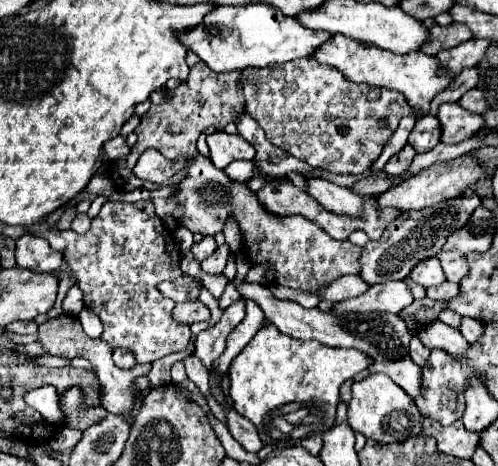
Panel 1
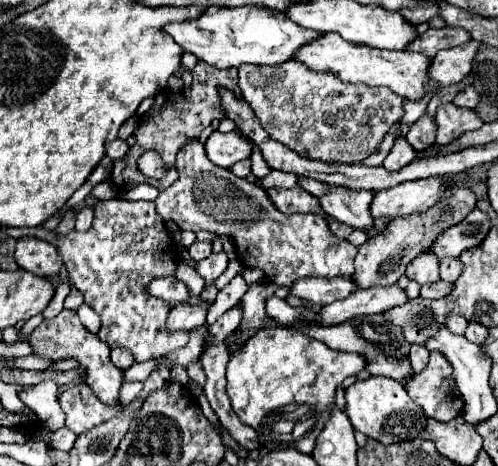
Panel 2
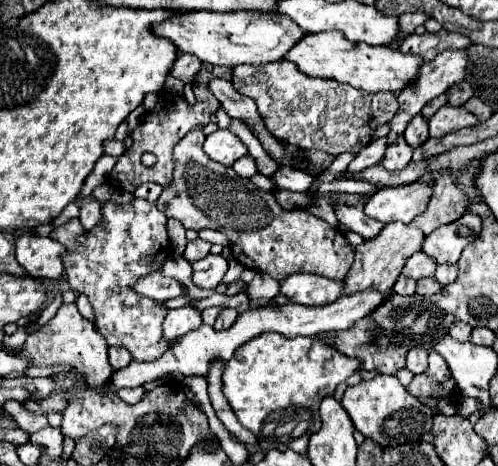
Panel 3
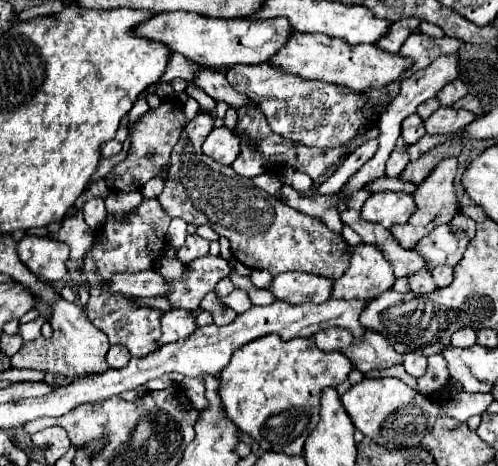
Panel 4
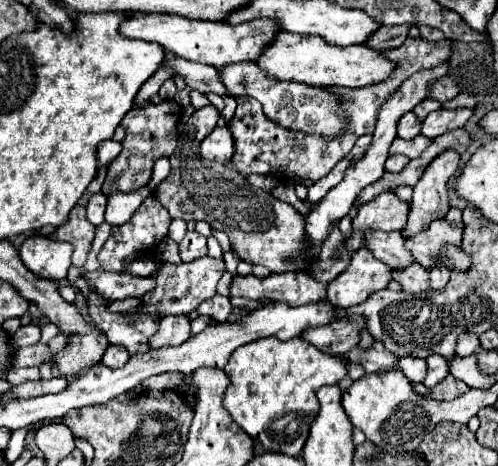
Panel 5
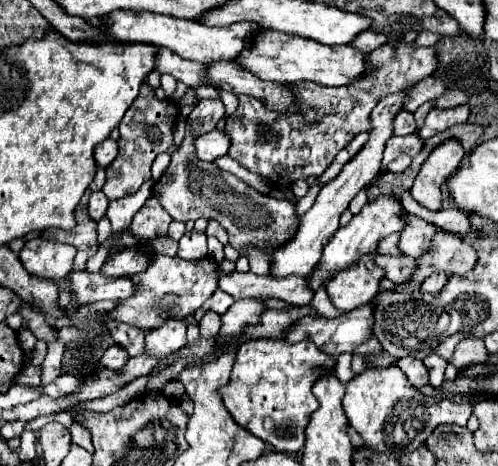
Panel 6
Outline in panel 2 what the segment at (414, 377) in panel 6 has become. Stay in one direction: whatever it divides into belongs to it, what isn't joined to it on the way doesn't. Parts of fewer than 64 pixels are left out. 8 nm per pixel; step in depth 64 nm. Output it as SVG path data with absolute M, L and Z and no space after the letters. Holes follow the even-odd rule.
M412 344L410 346L410 362L412 362L412 368L414 368L414 372L420 372L420 370L424 370L426 368L426 364L428 364L428 350L426 350L426 346L420 346L420 344Z

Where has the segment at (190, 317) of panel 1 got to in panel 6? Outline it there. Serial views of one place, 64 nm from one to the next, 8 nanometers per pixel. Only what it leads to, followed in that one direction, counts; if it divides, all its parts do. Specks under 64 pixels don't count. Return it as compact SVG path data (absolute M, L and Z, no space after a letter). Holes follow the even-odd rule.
M168 320L160 328L154 328L146 336L146 354L164 356L176 352L186 344L186 322Z

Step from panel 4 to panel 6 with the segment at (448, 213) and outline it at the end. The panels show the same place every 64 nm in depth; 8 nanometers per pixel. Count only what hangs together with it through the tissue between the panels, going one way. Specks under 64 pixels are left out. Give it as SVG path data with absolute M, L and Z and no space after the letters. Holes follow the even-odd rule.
M456 140L440 144L440 148L436 148L432 156L428 156L410 190L420 206L432 212L442 210L442 186L458 170L462 156L464 150L460 148L460 144L456 144Z

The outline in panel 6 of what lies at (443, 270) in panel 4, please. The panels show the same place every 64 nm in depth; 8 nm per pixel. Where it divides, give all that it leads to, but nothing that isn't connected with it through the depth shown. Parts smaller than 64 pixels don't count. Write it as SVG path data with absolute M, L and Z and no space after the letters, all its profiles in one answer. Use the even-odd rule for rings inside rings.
M436 272L436 274L430 274L430 276L422 282L420 290L422 290L422 292L428 292L428 294L438 294L438 292L444 288L446 282L448 282L448 276L446 276L444 272Z

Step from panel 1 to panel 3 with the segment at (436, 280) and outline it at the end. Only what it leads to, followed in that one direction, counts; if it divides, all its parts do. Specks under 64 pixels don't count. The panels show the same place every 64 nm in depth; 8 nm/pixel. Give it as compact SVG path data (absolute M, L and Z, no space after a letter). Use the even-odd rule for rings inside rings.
M416 252L416 256L412 256L408 260L408 264L404 266L404 276L414 278L414 280L422 280L422 278L430 278L434 276L436 270L436 260L432 260L432 256L424 254L424 252Z

